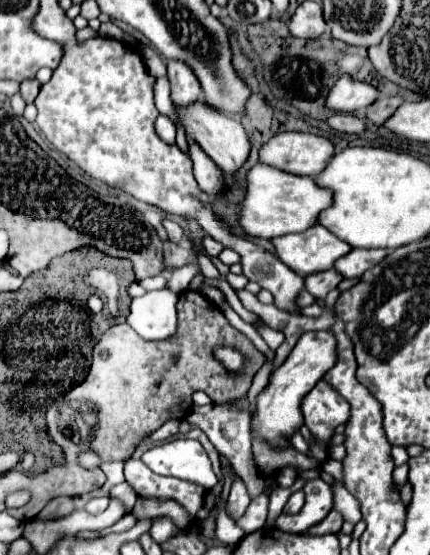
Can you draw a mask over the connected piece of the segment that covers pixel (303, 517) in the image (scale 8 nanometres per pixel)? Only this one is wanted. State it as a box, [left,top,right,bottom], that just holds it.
[273,479,333,533]

